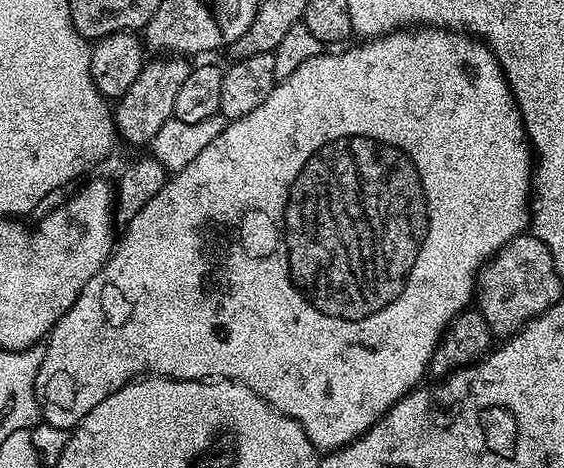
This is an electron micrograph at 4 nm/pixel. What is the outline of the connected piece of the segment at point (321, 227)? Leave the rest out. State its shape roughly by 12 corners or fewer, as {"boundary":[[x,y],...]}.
{"boundary":[[439,26],[322,52],[128,219],[35,376],[422,385],[535,155]]}

